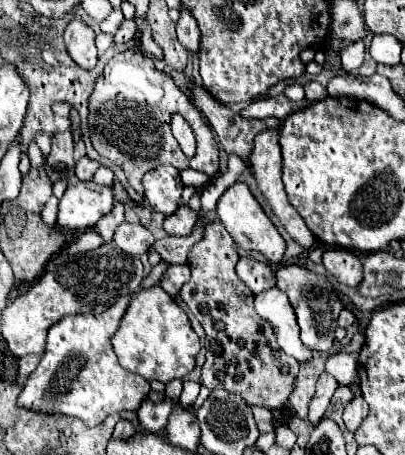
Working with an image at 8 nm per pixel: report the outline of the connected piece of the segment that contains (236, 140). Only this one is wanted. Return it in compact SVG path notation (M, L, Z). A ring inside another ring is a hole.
M191 86L191 92L193 92L193 100L195 100L197 108L213 124L225 152L239 154L239 158L245 162L247 170L251 172L249 154L253 148L253 138L257 132L261 132L269 126L267 120L247 120L247 118L239 116L239 112L217 104L215 98L201 86Z

